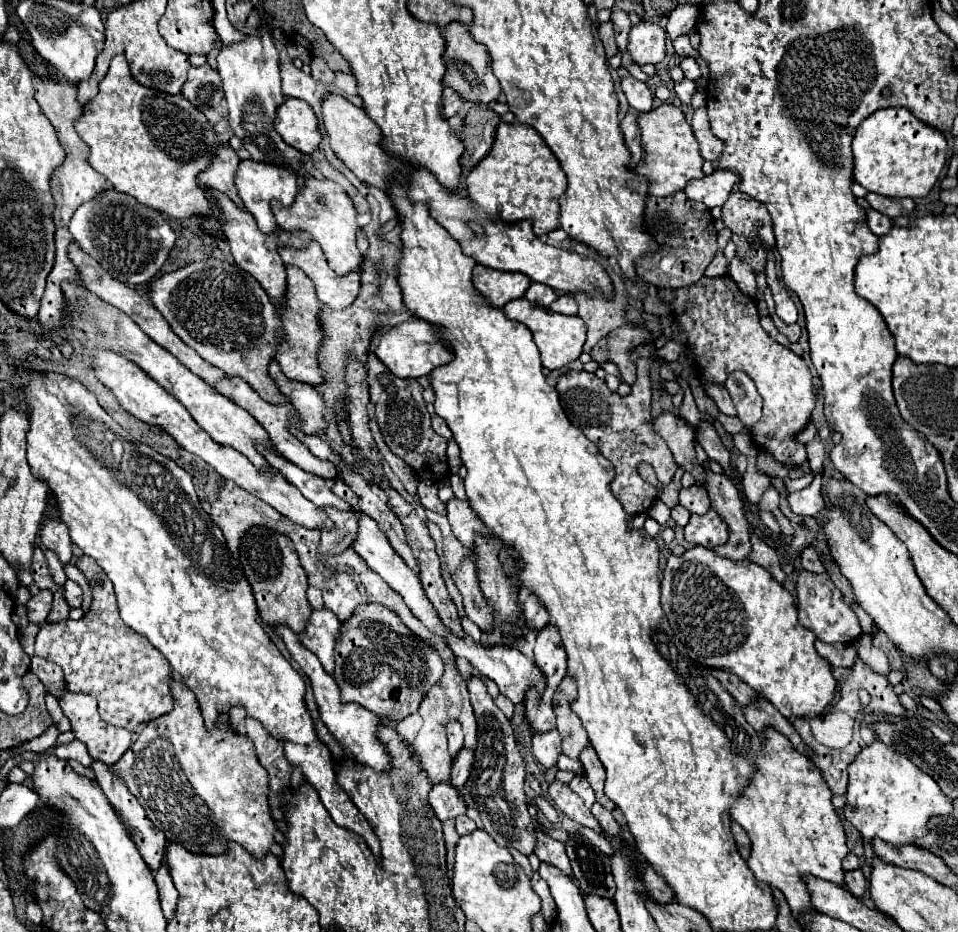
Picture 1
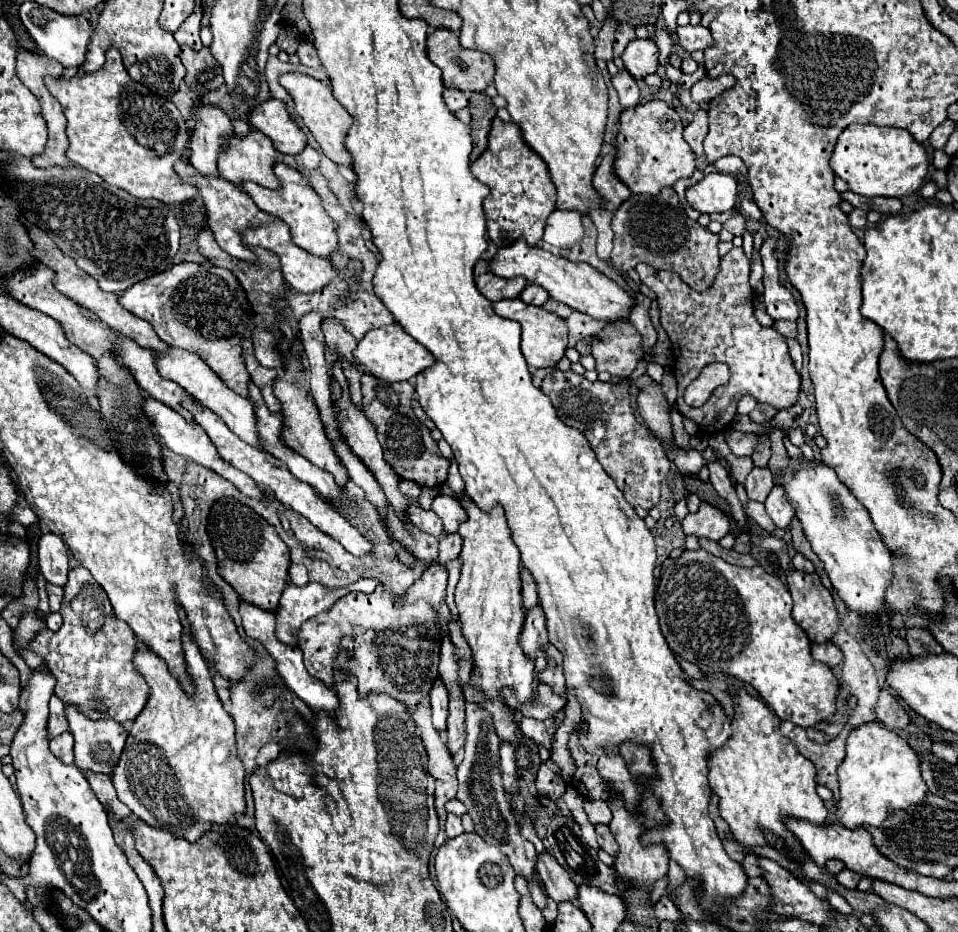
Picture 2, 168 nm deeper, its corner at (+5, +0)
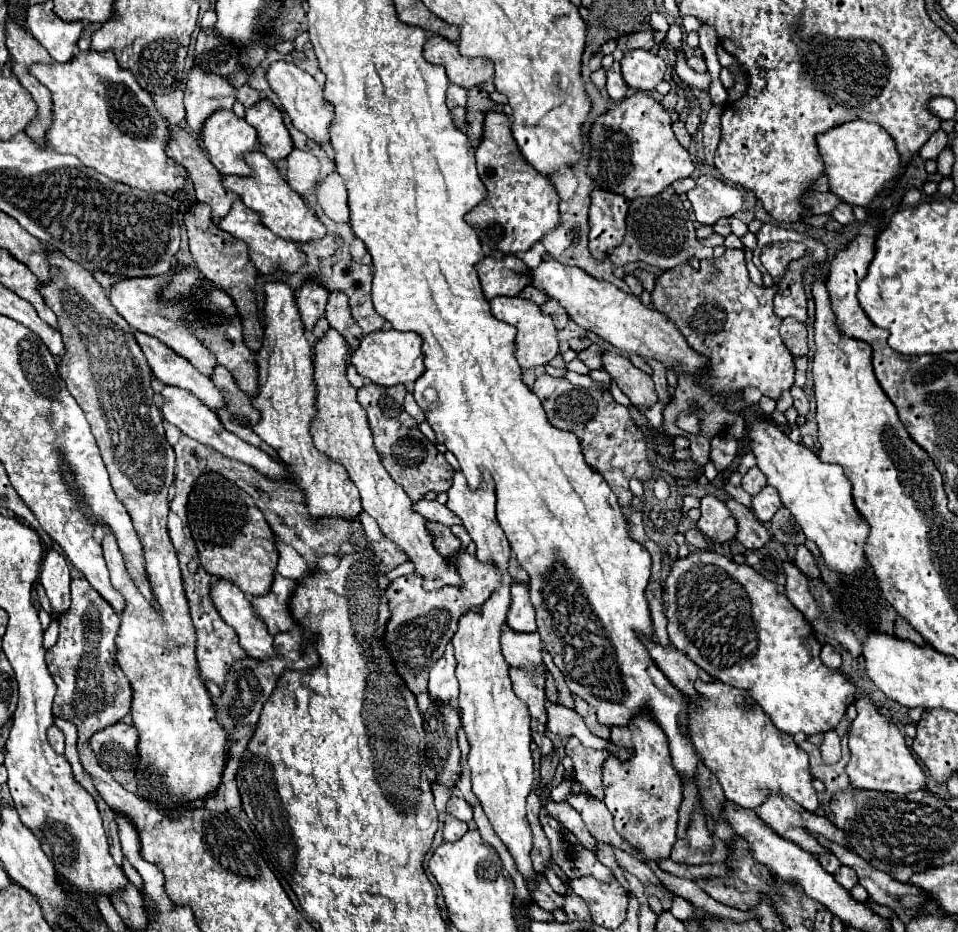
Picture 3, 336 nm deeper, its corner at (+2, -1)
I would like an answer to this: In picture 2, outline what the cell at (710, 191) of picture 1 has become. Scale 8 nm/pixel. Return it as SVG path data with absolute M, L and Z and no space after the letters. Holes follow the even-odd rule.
M708 173L702 181L686 191L686 201L700 213L724 213L734 209L738 183L726 173Z

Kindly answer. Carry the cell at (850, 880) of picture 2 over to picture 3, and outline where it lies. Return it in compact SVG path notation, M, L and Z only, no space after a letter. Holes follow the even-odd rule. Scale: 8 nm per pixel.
M841 866L841 868L835 872L835 878L837 878L837 882L839 882L843 888L847 888L847 890L851 890L851 888L857 884L857 874L855 874L849 866Z

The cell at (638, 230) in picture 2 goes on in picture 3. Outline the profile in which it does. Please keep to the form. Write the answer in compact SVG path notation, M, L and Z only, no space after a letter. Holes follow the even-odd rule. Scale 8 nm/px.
M665 188L653 198L635 198L627 214L627 234L625 240L611 252L611 262L623 268L627 262L645 262L659 270L669 270L687 264L691 258L711 260L713 248L703 246L695 236L695 226L685 210L681 198L673 188Z

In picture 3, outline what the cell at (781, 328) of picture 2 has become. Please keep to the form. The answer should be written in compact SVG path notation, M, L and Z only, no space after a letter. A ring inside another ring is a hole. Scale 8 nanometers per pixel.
M785 318L781 324L781 338L793 356L807 354L807 328L805 328L805 324L801 324L793 318Z

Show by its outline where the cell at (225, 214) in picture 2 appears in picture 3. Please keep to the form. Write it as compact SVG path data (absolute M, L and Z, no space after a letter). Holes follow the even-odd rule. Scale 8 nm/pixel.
M171 124L169 130L173 130L173 140L171 140L169 146L167 146L169 158L173 158L173 160L175 160L177 164L181 164L183 168L187 168L189 178L191 178L191 182L195 184L197 200L199 200L201 204L209 204L209 206L211 206L211 212L213 212L213 224L219 224L221 218L229 214L233 202L235 202L235 200L241 200L241 198L239 198L237 194L233 194L233 192L229 192L229 190L223 188L223 180L221 180L219 170L209 162L209 158L207 158L205 152L199 148L199 144L197 144L197 140L195 140L193 136L189 136L185 130L177 128L175 124Z

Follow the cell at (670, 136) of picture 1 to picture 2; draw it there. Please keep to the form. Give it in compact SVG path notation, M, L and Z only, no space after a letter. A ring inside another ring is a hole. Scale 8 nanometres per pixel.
M650 101L624 109L618 119L614 171L632 193L658 195L662 187L674 185L678 179L690 177L696 169L696 155L682 137L682 121L678 113L664 101Z

